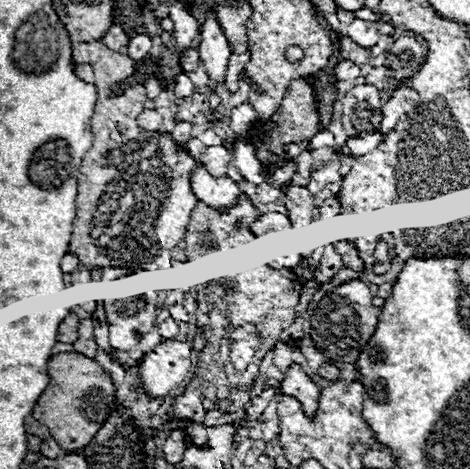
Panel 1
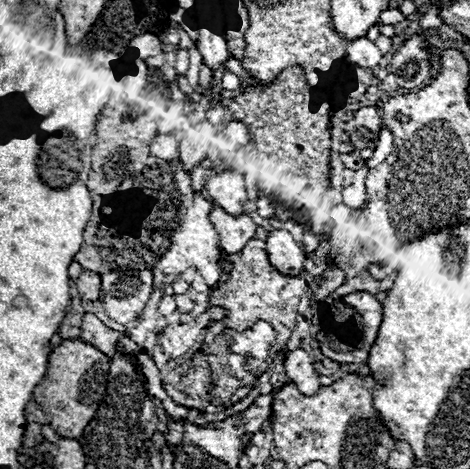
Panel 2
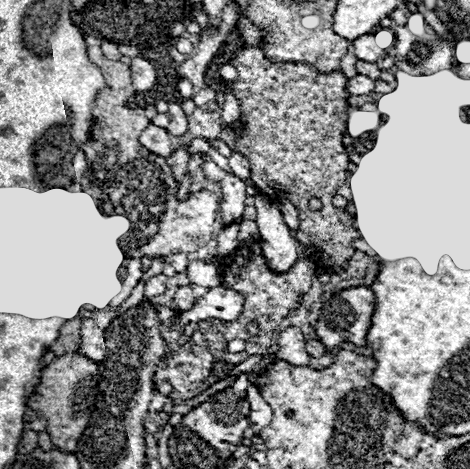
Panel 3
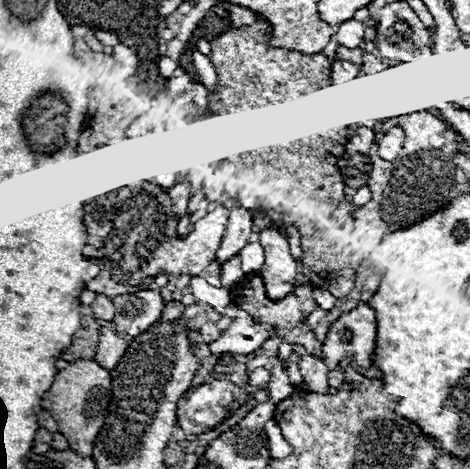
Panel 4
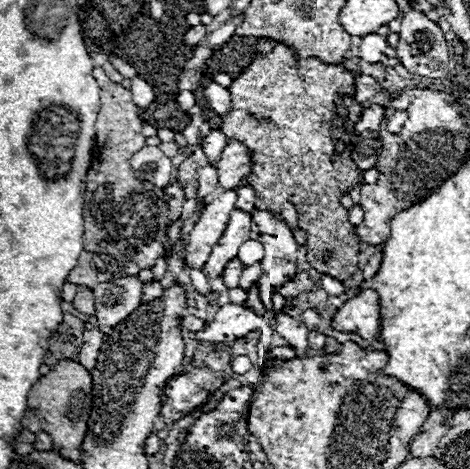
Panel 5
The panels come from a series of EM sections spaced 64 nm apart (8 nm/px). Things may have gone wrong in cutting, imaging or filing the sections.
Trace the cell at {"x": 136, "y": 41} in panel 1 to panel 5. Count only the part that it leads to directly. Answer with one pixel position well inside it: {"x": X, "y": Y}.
{"x": 143, "y": 96}

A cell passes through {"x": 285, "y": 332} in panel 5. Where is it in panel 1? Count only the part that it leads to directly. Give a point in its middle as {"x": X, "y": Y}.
{"x": 296, "y": 382}

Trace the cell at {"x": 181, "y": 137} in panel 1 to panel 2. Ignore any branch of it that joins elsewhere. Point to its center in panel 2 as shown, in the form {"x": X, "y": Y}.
{"x": 199, "y": 176}

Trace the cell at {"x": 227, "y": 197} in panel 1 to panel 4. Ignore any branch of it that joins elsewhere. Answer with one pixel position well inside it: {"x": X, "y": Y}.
{"x": 232, "y": 273}

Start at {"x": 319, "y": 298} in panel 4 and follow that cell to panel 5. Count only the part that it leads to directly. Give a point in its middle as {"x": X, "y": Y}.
{"x": 330, "y": 286}

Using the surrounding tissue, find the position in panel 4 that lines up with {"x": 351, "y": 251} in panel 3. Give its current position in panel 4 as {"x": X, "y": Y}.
{"x": 353, "y": 269}

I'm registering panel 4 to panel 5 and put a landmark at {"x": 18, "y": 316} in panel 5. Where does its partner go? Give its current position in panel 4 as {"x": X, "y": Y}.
{"x": 36, "y": 320}

